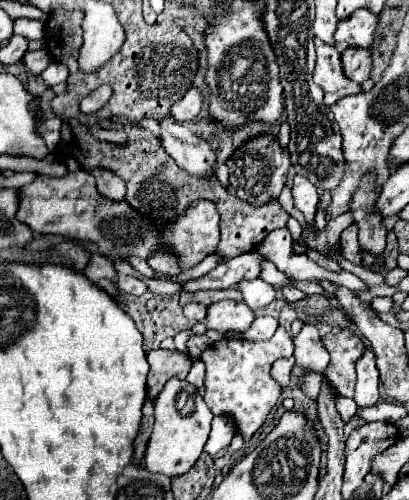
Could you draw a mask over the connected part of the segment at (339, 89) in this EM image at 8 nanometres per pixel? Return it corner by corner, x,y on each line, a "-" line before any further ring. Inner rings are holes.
314,38
316,46
316,68
314,68
314,82
324,90
324,102
332,106
336,100
358,94
360,84
348,80
340,68
340,52
336,46
324,44
320,38

